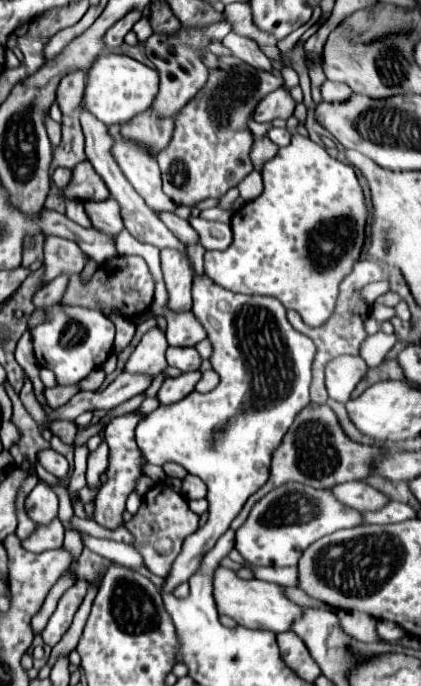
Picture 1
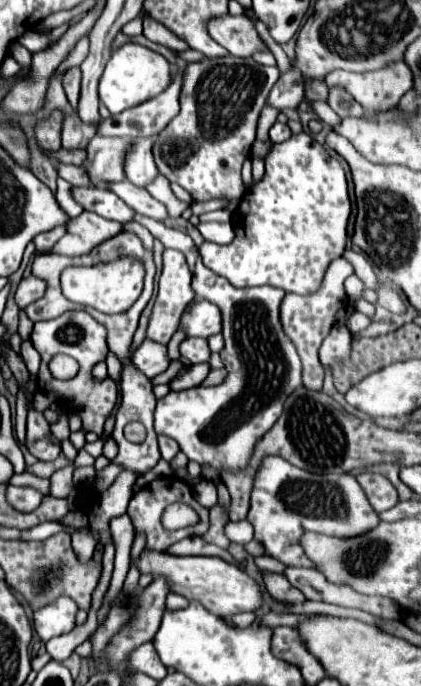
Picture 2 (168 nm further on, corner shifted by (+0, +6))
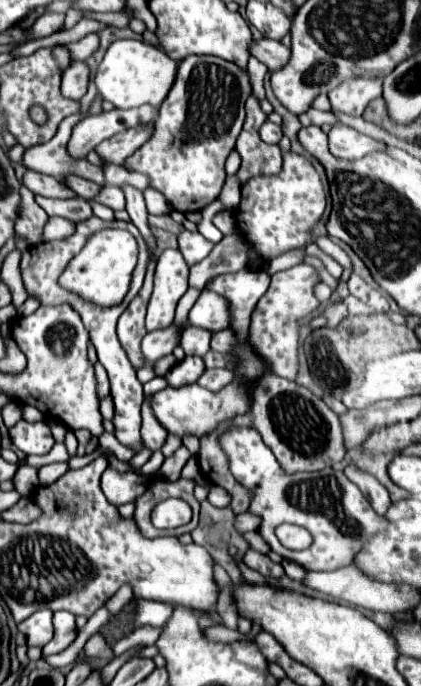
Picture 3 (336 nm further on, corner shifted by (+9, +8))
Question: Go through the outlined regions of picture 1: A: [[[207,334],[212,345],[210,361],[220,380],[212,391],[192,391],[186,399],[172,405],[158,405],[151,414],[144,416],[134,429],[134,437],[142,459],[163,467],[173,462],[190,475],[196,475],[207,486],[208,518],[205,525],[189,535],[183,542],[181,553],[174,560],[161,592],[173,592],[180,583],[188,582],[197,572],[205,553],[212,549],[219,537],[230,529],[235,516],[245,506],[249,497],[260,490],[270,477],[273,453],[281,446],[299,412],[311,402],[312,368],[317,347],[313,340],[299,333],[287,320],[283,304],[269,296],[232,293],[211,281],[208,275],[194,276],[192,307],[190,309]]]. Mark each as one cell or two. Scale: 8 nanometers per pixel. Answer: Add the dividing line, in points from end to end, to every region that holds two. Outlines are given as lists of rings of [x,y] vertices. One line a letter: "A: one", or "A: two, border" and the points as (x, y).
A: one

